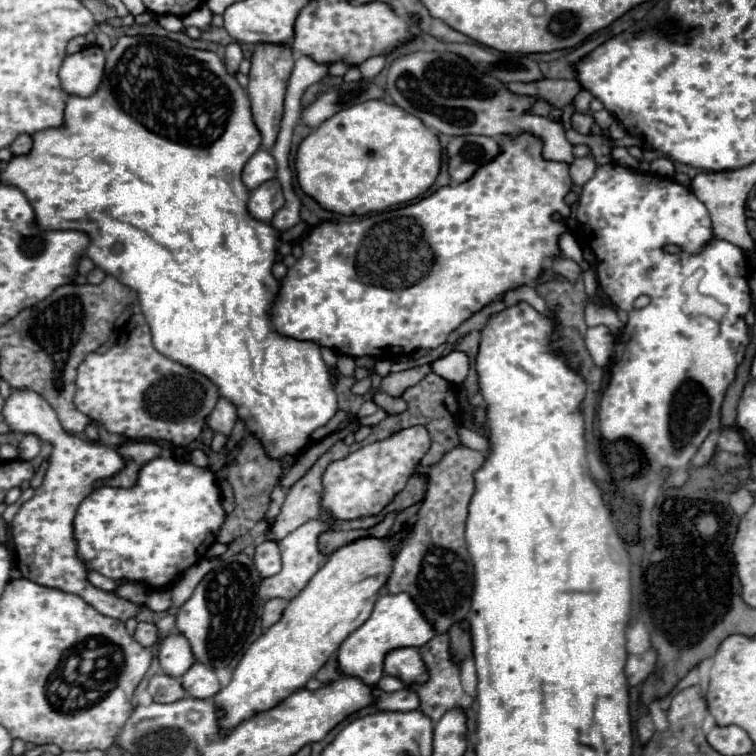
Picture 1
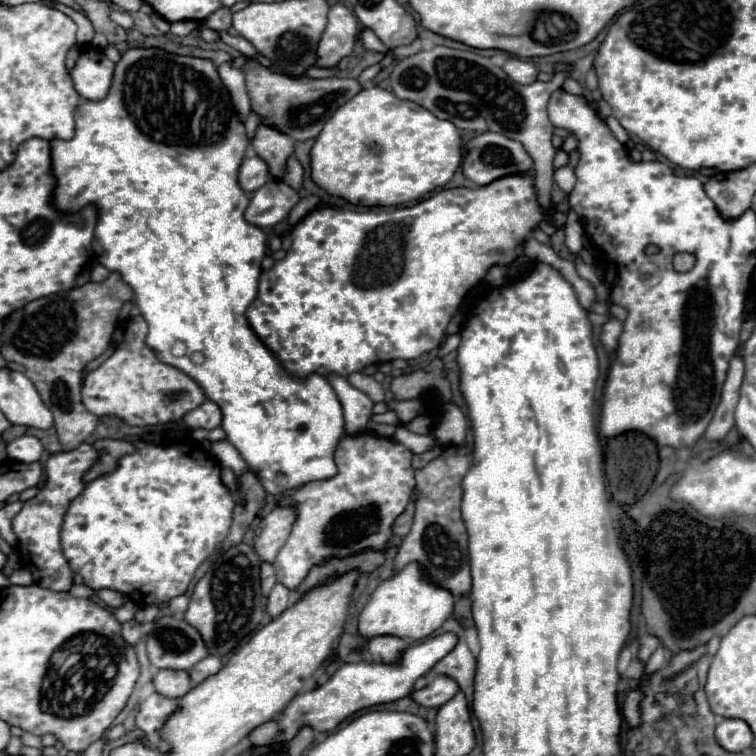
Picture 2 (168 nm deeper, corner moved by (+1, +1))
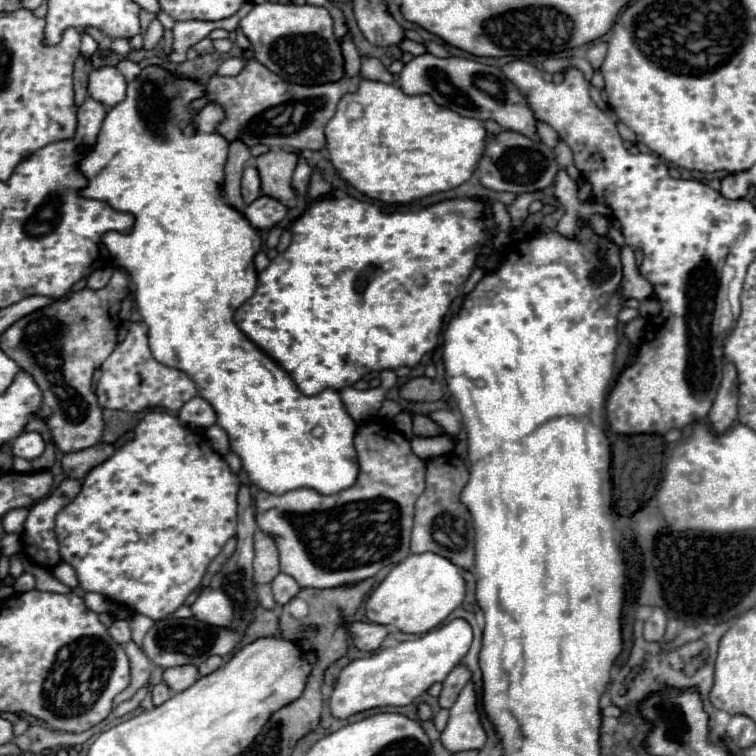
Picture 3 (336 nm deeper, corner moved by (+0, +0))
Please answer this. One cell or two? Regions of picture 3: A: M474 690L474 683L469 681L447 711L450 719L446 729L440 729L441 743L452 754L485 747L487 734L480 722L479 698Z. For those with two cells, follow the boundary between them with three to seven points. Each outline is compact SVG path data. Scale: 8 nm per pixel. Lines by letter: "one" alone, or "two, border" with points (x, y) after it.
A: one

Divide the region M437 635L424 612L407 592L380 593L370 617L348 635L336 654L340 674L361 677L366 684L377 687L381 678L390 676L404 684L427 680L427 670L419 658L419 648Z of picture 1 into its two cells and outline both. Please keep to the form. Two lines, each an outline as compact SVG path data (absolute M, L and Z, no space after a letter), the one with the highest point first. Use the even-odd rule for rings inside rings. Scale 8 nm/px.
M407 592L380 593L370 617L348 635L336 654L340 674L361 677L366 684L377 687L383 674L383 659L386 652L399 647L420 648L437 635L436 630L424 612Z
M399 647L386 652L383 659L383 674L392 679L401 679L404 684L427 680L427 670L419 658L419 648Z

